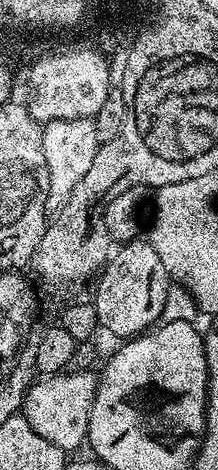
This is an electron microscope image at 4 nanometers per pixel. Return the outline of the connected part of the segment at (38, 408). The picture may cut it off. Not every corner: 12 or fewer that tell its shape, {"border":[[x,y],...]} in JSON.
{"border":[[97,376],[40,377],[22,414],[65,453],[84,447]]}

